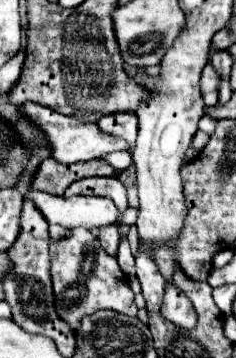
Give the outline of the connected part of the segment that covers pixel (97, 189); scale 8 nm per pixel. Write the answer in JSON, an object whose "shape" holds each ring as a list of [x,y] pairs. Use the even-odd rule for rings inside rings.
{"shape":[[[87,177],[87,179],[79,179],[73,185],[69,185],[67,191],[65,191],[65,197],[73,197],[73,195],[109,197],[117,207],[119,217],[127,211],[127,189],[117,177]]]}

